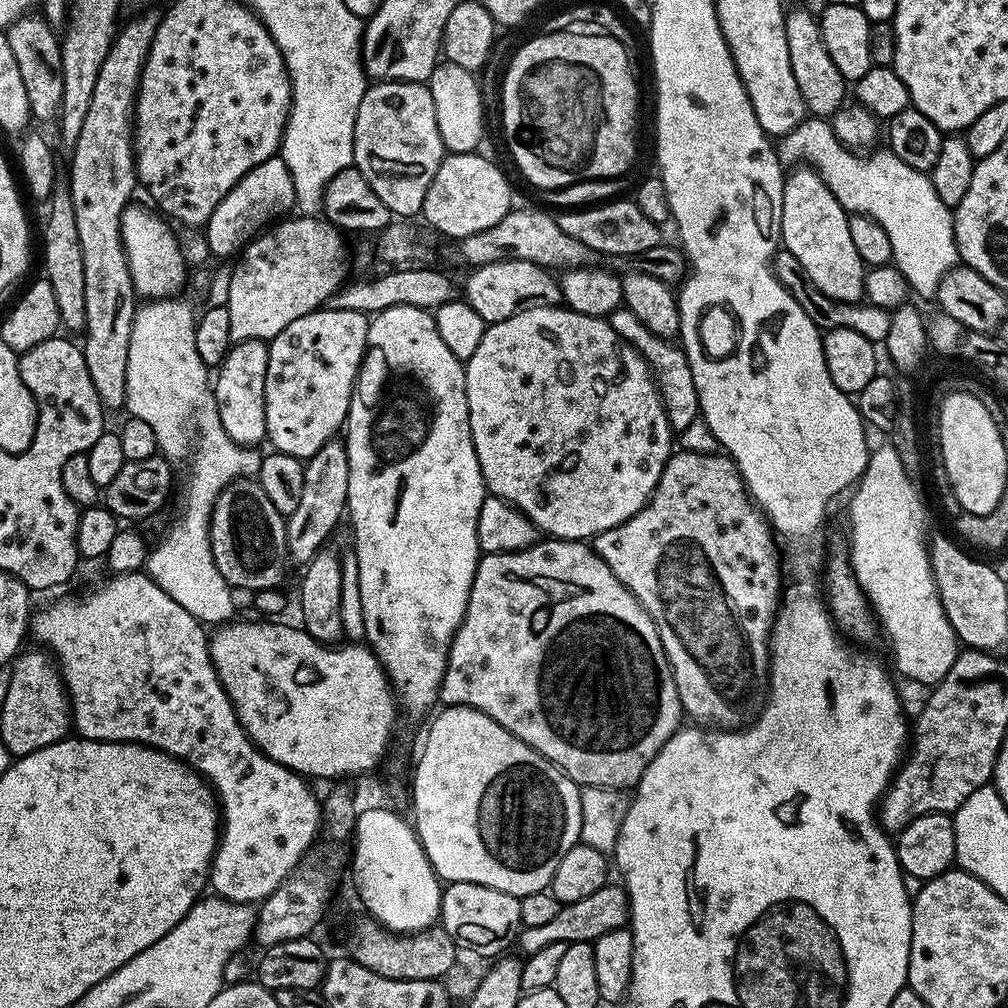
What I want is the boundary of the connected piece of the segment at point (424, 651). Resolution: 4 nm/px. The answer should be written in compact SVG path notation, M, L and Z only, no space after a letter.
M396 305L383 309L371 317L368 325L368 347L364 349L364 363L356 376L356 385L352 391L352 401L346 421L346 447L350 462L350 486L348 487L347 519L352 519L352 536L356 539L356 569L358 570L358 594L362 598L362 622L364 623L364 640L372 649L378 662L388 676L388 683L398 697L398 704L412 716L420 716L433 703L437 703L440 694L440 683L448 665L448 651L456 636L458 626L466 614L470 598L470 586L474 582L476 563L481 558L478 542L478 514L486 495L484 475L474 450L470 434L470 414L466 402L466 378L464 364L450 352L449 346L442 340L436 325L436 317L424 308L412 305Z

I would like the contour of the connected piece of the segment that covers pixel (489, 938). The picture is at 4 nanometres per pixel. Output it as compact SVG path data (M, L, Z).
M451 881L440 894L440 918L439 923L449 934L450 938L456 941L461 949L469 948L480 956L499 957L508 947L513 947L514 941L522 931L520 922L520 897L511 896L502 890L494 890L490 886L478 886L474 882Z

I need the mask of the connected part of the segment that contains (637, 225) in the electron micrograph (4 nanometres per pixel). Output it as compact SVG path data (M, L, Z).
M631 199L612 200L609 204L596 204L593 208L584 208L581 212L564 212L556 216L558 226L570 234L570 238L578 238L586 246L590 246L597 254L613 256L637 256L657 247L661 243L661 225L650 222L646 214Z

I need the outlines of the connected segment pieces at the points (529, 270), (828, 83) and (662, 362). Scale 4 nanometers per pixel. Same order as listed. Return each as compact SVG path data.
M495 260L480 267L473 267L469 272L468 281L465 282L464 288L462 284L462 296L469 306L478 312L485 325L502 322L529 306L556 306L562 300L559 279L549 269L534 262L526 262L525 260Z
M796 8L787 13L784 25L786 38L790 46L790 70L794 70L794 82L798 82L798 90L802 94L805 109L813 117L831 118L845 107L844 95L849 95L850 88L843 74L834 66L830 54L826 54L826 46L822 42L820 22L804 8Z
M623 306L616 309L611 316L607 317L607 322L612 329L622 337L642 358L652 367L652 376L656 379L656 386L660 390L660 399L664 402L666 418L670 422L673 433L678 434L690 426L700 416L700 403L698 402L698 390L694 386L694 374L690 370L688 355L684 352L679 343L671 339L654 334L650 326L645 326L634 314Z

